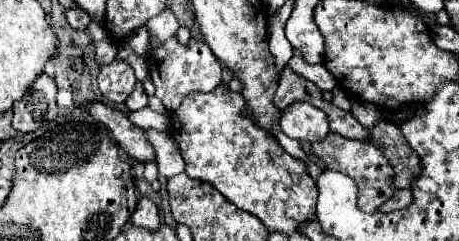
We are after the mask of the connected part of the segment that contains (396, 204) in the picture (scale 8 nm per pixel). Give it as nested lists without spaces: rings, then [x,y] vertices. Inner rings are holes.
[[[399,189],[395,193],[395,197],[389,199],[389,203],[385,207],[381,207],[379,211],[387,213],[387,211],[393,211],[393,209],[401,209],[405,205],[411,205],[411,203],[413,203],[413,191],[411,189]]]

